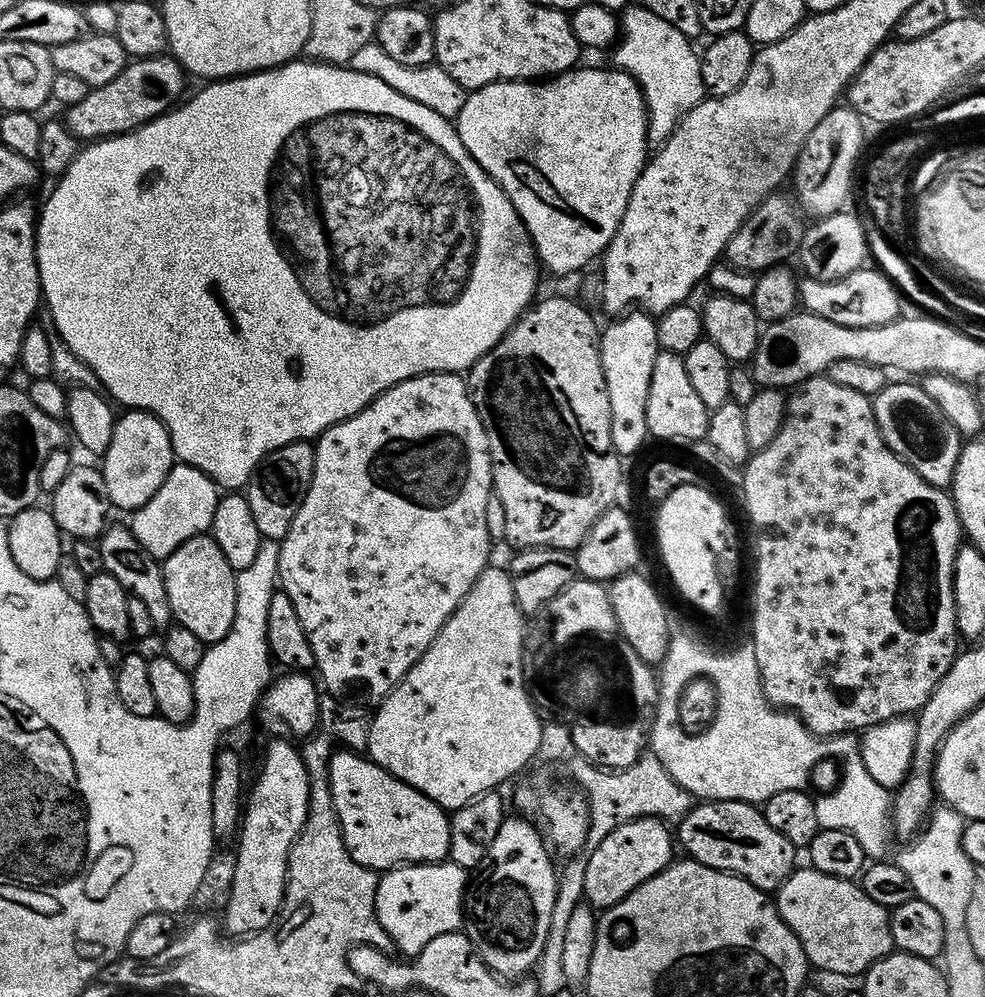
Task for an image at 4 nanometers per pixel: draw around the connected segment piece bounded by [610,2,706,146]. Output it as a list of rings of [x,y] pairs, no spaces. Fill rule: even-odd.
[[[642,2],[629,3],[618,19],[622,39],[611,49],[611,63],[639,82],[648,108],[648,142],[659,146],[671,138],[680,119],[705,99],[700,52],[692,49],[693,41],[682,30],[670,26],[666,18],[660,18]]]

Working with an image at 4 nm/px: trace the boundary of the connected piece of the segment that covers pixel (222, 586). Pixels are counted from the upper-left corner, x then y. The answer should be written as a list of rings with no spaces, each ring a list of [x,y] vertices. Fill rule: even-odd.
[[[208,534],[190,538],[178,550],[163,557],[162,567],[173,621],[198,634],[206,646],[226,638],[234,622],[236,572],[226,562],[226,554],[218,550],[218,542]]]

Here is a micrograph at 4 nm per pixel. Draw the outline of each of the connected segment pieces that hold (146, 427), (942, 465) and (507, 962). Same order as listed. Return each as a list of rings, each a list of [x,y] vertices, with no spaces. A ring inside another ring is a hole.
[[[128,410],[117,419],[110,446],[102,457],[102,471],[106,478],[106,494],[110,494],[113,509],[141,508],[166,482],[174,463],[172,439],[166,426],[147,410]],[[104,463],[104,464],[103,464]]]
[[[890,382],[878,394],[871,397],[872,413],[878,422],[878,430],[886,446],[898,458],[902,458],[926,482],[935,488],[951,489],[954,470],[958,466],[962,437],[938,410],[934,398],[922,390],[919,383],[896,384]]]
[[[505,818],[498,834],[494,834],[494,842],[490,842],[490,850],[486,850],[486,858],[467,889],[462,913],[462,931],[471,942],[473,952],[501,978],[520,978],[533,971],[546,946],[550,914],[554,914],[558,868],[552,865],[553,853],[541,829],[537,825],[535,828],[531,819],[520,819]]]

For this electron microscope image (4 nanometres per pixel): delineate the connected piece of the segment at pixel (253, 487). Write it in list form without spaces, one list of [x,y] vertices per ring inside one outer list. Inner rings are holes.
[[[291,440],[265,454],[252,471],[246,485],[246,495],[250,514],[254,514],[254,526],[258,526],[263,539],[279,542],[284,539],[286,530],[290,530],[290,522],[294,522],[294,514],[298,514],[302,498],[306,498],[306,490],[314,474],[315,457],[315,447],[309,441]]]

